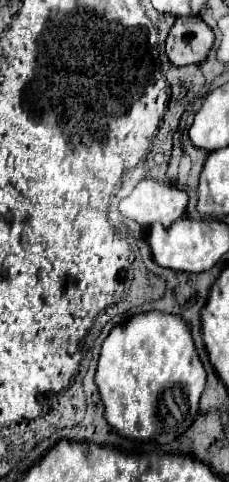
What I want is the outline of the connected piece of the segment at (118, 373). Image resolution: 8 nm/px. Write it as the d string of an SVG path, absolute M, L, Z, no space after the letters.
M151 311L135 315L127 323L113 327L101 347L95 383L105 407L105 419L121 437L171 443L189 429L199 413L199 397L205 387L205 369L195 351L189 325L181 317Z

